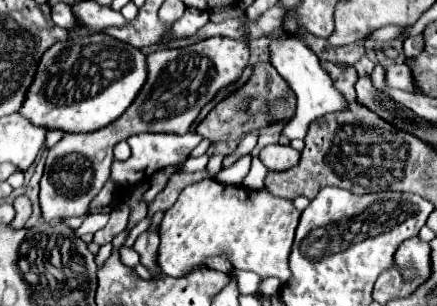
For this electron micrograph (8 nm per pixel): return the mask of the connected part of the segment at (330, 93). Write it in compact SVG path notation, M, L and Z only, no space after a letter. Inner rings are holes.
M278 37L278 39L272 41L270 55L272 55L270 57L270 63L286 79L286 83L290 85L290 89L296 95L296 113L290 119L290 123L286 123L284 129L282 129L282 133L288 139L304 139L306 137L306 131L308 131L308 125L314 119L324 117L328 113L336 113L336 111L348 109L346 97L334 87L330 75L322 69L318 57L302 41L296 41L292 37Z

